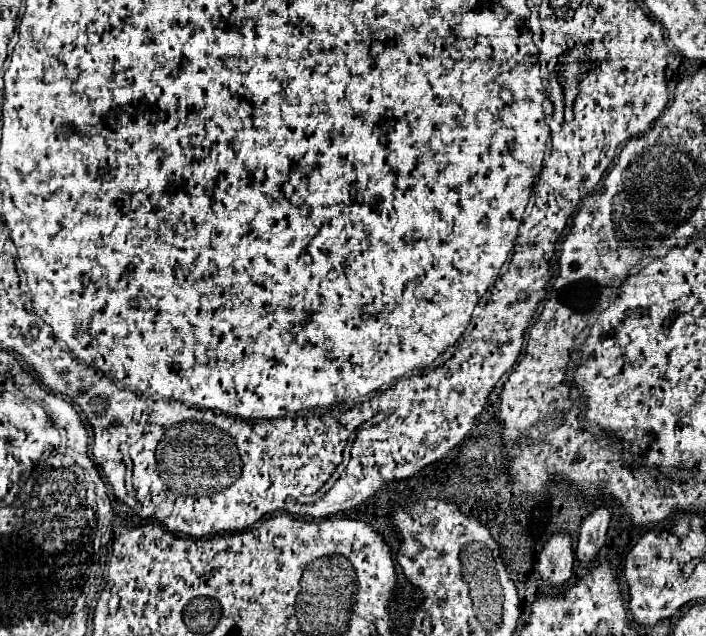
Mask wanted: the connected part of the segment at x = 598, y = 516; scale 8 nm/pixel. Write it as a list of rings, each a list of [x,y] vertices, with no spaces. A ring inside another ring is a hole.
[[[604,505],[586,515],[586,519],[580,525],[578,547],[576,547],[576,557],[580,561],[590,563],[598,555],[606,539],[608,523],[610,523],[610,511]]]

